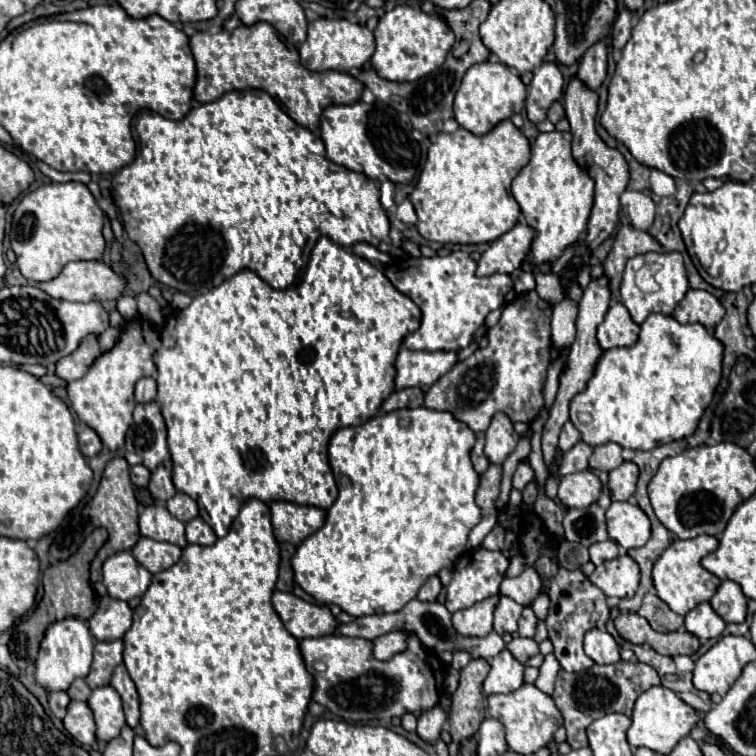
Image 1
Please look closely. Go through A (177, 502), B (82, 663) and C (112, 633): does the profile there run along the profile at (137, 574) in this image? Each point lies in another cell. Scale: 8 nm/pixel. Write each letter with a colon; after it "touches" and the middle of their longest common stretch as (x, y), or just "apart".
A: apart
B: apart
C: touches (119, 598)

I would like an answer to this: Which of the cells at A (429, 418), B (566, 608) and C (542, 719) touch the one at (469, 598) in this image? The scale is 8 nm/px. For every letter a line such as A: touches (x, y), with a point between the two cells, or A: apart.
A: touches (458, 559)
B: apart
C: apart

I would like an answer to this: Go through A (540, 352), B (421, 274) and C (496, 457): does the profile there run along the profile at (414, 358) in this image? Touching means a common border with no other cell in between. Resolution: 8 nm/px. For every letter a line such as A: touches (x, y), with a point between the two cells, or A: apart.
A: touches (443, 375)
B: touches (428, 350)
C: apart

